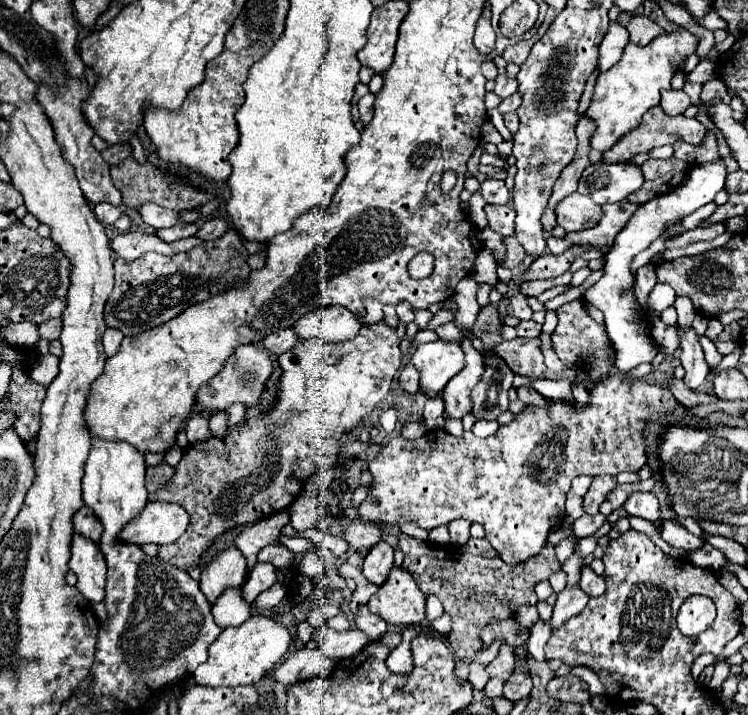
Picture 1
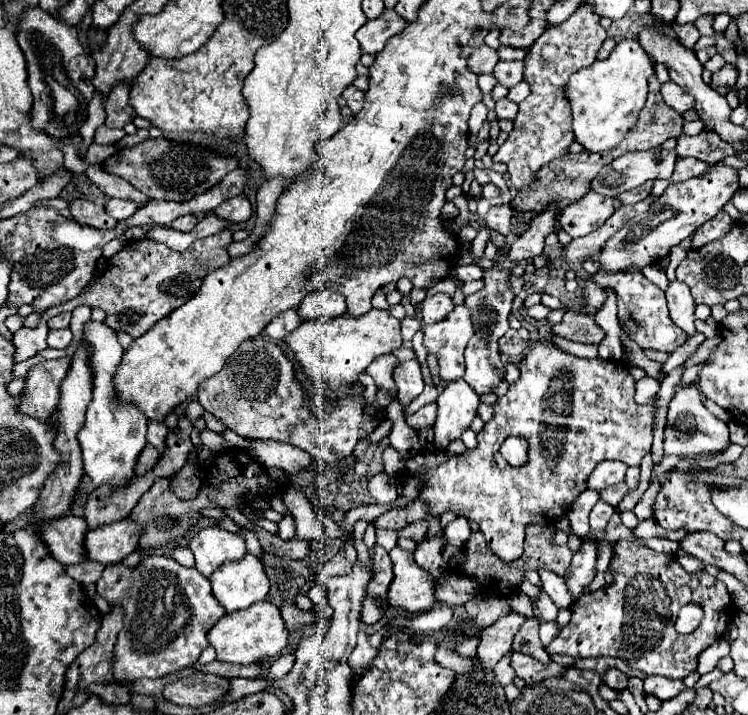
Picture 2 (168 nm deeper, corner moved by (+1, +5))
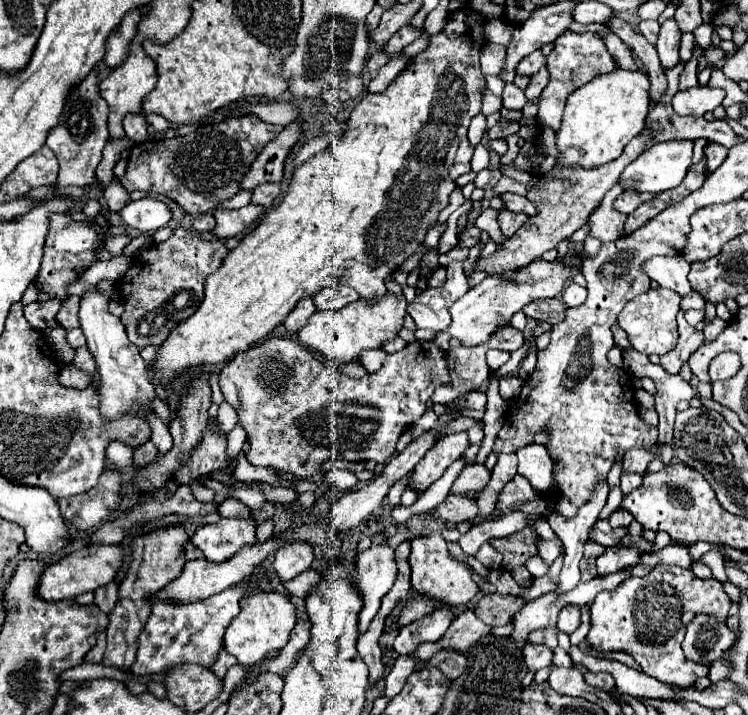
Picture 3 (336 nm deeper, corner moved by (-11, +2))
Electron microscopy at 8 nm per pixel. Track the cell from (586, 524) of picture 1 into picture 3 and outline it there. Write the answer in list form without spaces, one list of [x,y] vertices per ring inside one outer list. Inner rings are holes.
[[[614,510],[612,514],[610,514],[610,518],[608,518],[608,522],[610,522],[610,526],[612,528],[618,528],[618,526],[630,526],[630,522],[632,522],[634,518],[632,518],[632,514],[628,514],[626,510]]]

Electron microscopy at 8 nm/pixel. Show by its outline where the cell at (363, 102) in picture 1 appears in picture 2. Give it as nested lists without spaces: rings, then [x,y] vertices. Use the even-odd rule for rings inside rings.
[[[350,85],[348,89],[344,89],[342,97],[344,97],[346,105],[348,105],[352,111],[360,111],[360,107],[364,105],[364,91],[356,89],[354,85]]]

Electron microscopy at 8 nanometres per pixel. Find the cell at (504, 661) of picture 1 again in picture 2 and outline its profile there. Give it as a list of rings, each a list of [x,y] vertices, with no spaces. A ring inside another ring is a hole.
[[[512,653],[512,667],[520,679],[526,683],[538,683],[546,679],[558,679],[566,673],[566,667],[560,667],[556,663],[540,663],[538,659],[524,655],[524,653]]]

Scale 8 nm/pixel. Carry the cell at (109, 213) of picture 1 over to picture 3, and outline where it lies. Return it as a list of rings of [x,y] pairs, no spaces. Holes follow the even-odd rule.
[[[142,198],[142,200],[128,202],[122,208],[122,220],[128,228],[136,228],[140,232],[154,232],[166,226],[172,220],[172,216],[166,204],[162,204],[160,200]]]

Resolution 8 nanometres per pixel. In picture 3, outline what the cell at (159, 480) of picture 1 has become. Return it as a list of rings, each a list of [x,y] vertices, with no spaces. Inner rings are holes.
[[[146,442],[136,448],[134,452],[134,464],[136,466],[148,466],[158,458],[158,448],[152,442]]]

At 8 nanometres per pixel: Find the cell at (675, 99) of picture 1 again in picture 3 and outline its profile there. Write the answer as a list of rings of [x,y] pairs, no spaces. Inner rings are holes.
[[[696,86],[688,90],[680,90],[672,98],[672,108],[680,116],[704,116],[722,104],[726,92],[720,88]]]

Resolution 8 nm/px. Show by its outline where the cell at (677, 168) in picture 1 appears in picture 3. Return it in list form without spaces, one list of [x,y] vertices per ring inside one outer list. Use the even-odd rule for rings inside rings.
[[[624,190],[618,200],[616,200],[616,210],[624,212],[624,214],[630,214],[632,210],[636,210],[640,204],[652,200],[654,196],[652,194],[644,194],[644,192],[634,192],[634,190]]]

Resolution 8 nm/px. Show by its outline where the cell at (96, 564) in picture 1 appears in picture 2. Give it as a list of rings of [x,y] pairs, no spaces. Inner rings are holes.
[[[60,517],[50,523],[40,523],[40,539],[56,561],[62,565],[88,561],[84,557],[84,533],[88,525],[80,517]]]

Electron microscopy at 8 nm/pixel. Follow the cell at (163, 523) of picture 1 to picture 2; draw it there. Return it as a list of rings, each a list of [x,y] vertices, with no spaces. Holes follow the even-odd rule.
[[[130,519],[90,529],[84,537],[86,557],[102,565],[118,563],[138,547],[138,539],[140,539],[140,527],[136,527]]]

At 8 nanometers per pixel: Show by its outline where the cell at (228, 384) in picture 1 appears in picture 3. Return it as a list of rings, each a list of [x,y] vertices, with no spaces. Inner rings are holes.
[[[276,338],[276,340],[266,340],[254,348],[250,348],[248,352],[242,352],[238,354],[236,358],[232,358],[230,362],[226,362],[226,366],[220,370],[220,388],[222,388],[222,394],[224,394],[224,400],[236,410],[238,414],[238,422],[240,426],[246,430],[246,436],[248,436],[248,442],[250,442],[250,452],[248,452],[248,460],[254,464],[254,466],[274,466],[278,468],[280,472],[284,474],[292,474],[296,478],[312,478],[318,474],[318,468],[320,464],[326,460],[326,458],[340,458],[340,460],[348,460],[348,462],[366,462],[366,460],[374,460],[374,462],[386,462],[394,452],[396,452],[396,442],[402,434],[402,430],[406,426],[412,426],[424,412],[426,412],[426,404],[432,396],[432,392],[438,388],[438,386],[444,386],[444,384],[450,384],[450,374],[446,370],[446,356],[444,352],[434,344],[434,342],[412,342],[408,344],[404,350],[396,352],[396,354],[390,354],[388,360],[384,362],[384,366],[374,372],[374,374],[368,374],[364,378],[350,378],[346,374],[342,374],[340,370],[336,368],[330,368],[322,362],[318,362],[306,348],[302,348],[300,344],[296,344],[294,340],[290,338]]]

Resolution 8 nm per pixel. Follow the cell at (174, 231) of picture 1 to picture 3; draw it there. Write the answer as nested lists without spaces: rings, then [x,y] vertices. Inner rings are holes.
[[[202,214],[200,218],[194,220],[194,230],[196,232],[210,232],[214,226],[216,226],[216,222],[214,222],[212,214]]]

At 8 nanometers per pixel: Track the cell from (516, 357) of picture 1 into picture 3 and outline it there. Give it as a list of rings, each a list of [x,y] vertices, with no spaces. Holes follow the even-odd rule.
[[[510,326],[510,328],[500,330],[496,336],[492,336],[488,340],[488,344],[490,344],[490,348],[500,348],[500,350],[514,352],[514,350],[518,350],[524,344],[524,336],[522,336],[520,330],[516,330],[516,328]]]

